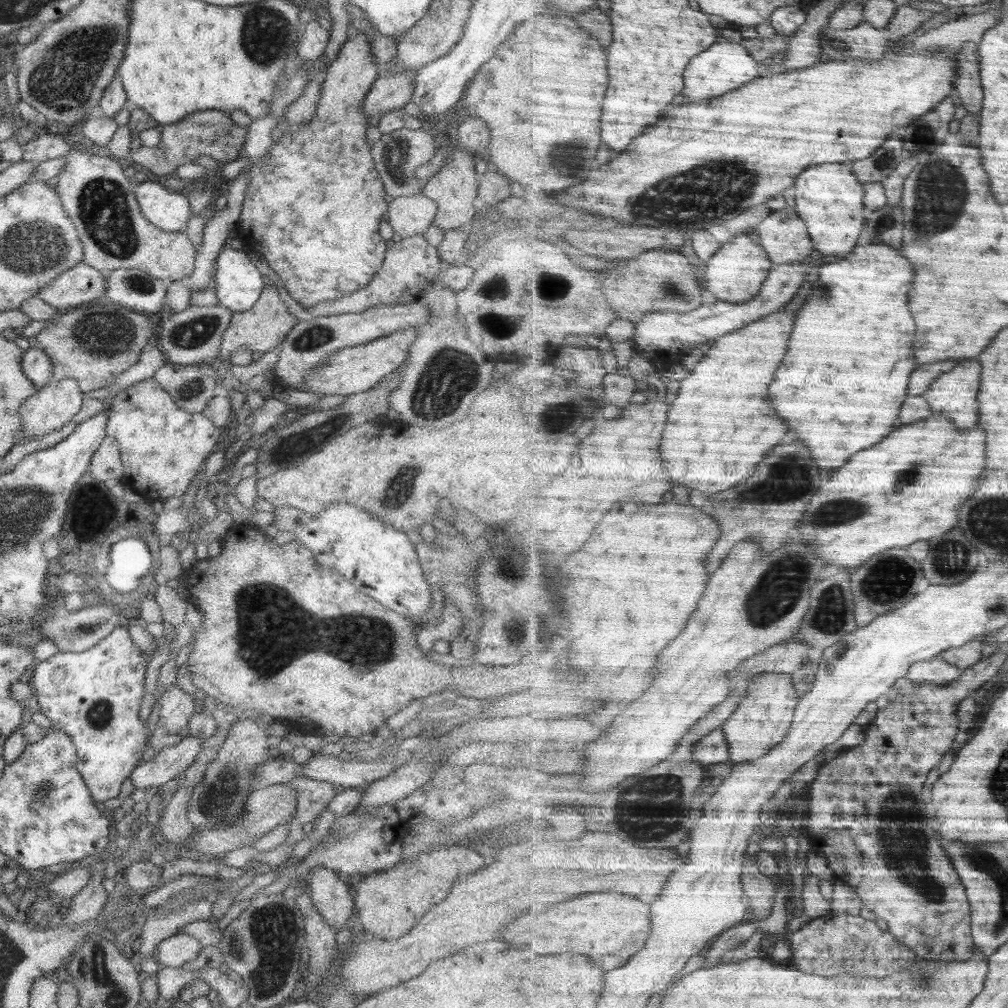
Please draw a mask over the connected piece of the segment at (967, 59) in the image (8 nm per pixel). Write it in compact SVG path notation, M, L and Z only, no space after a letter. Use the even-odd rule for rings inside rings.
M967 42L958 53L959 76L957 90L968 112L980 112L984 106L984 86L978 62L978 43Z

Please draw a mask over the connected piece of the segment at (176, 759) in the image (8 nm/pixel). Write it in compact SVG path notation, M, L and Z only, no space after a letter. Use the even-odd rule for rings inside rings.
M184 737L160 750L154 760L138 763L130 775L134 788L147 792L170 780L180 780L188 764L201 752L202 742L200 738Z

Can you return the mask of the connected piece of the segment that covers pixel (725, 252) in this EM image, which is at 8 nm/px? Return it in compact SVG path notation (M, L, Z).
M742 234L738 240L728 243L728 246L724 246L721 252L712 257L712 262L705 271L704 286L718 300L736 304L750 302L765 288L764 284L770 279L774 268L776 266L773 259L760 241L754 241L748 234Z

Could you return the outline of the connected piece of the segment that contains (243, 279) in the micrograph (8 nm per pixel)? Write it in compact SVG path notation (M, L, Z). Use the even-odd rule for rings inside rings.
M224 246L215 265L215 291L220 305L232 313L250 310L260 298L265 283L248 255Z

